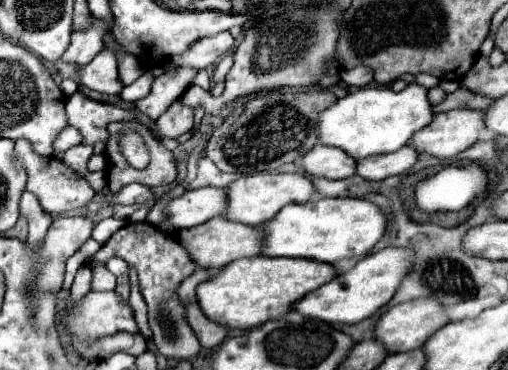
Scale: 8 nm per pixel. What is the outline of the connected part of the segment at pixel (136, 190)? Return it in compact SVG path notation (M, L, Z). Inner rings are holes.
M128 184L120 192L112 194L112 204L140 204L138 220L146 220L146 214L154 206L154 202L154 192L144 184Z

